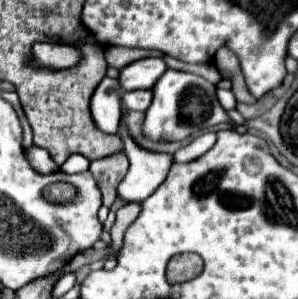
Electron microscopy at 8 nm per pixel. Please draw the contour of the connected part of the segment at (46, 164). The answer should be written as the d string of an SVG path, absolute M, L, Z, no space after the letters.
M31 145L29 149L25 149L25 159L27 163L41 175L47 175L47 173L55 173L59 171L59 165L51 159L51 155L47 153L47 149L41 149L37 145Z

